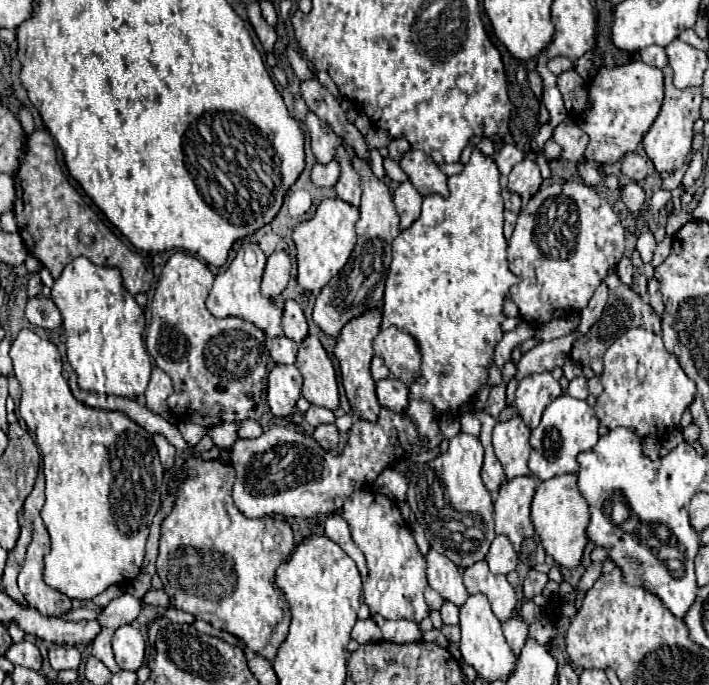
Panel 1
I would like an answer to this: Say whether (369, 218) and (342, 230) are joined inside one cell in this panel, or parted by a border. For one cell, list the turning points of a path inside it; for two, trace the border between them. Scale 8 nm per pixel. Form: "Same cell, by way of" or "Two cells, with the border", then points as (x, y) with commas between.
Two cells, with the border (316, 295), (346, 265), (356, 246), (357, 235), (355, 226), (360, 218), (359, 208)

